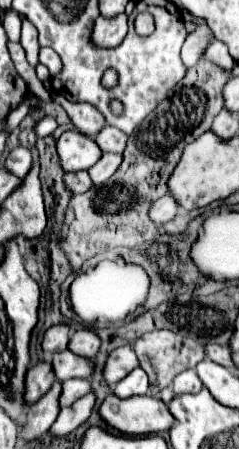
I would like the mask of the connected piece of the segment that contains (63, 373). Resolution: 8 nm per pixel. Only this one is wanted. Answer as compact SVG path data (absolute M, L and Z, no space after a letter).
M70 349L56 353L52 357L52 365L54 365L54 373L58 381L66 381L66 379L88 379L94 373L94 363L90 359L84 359L76 353L72 353Z

